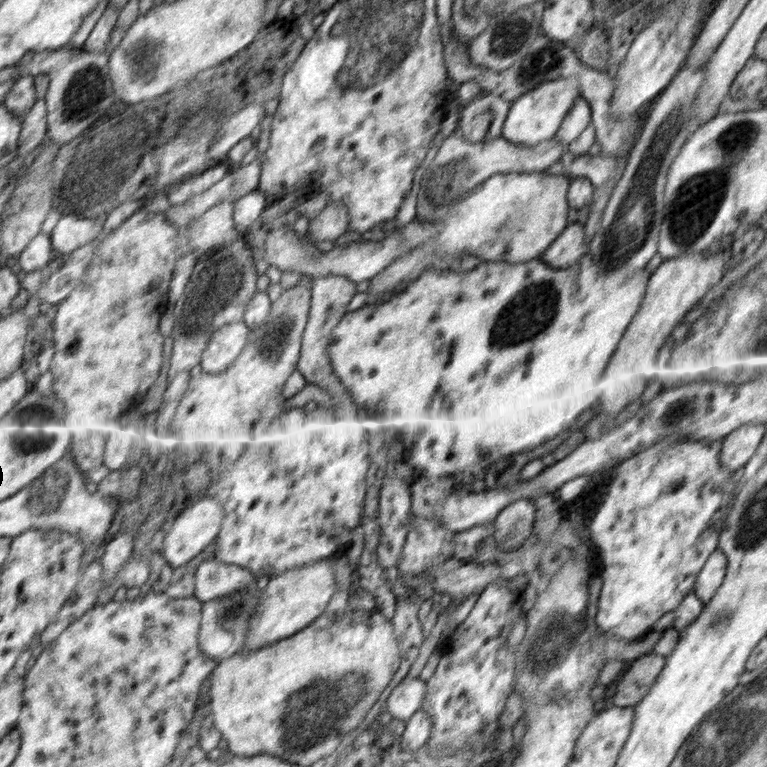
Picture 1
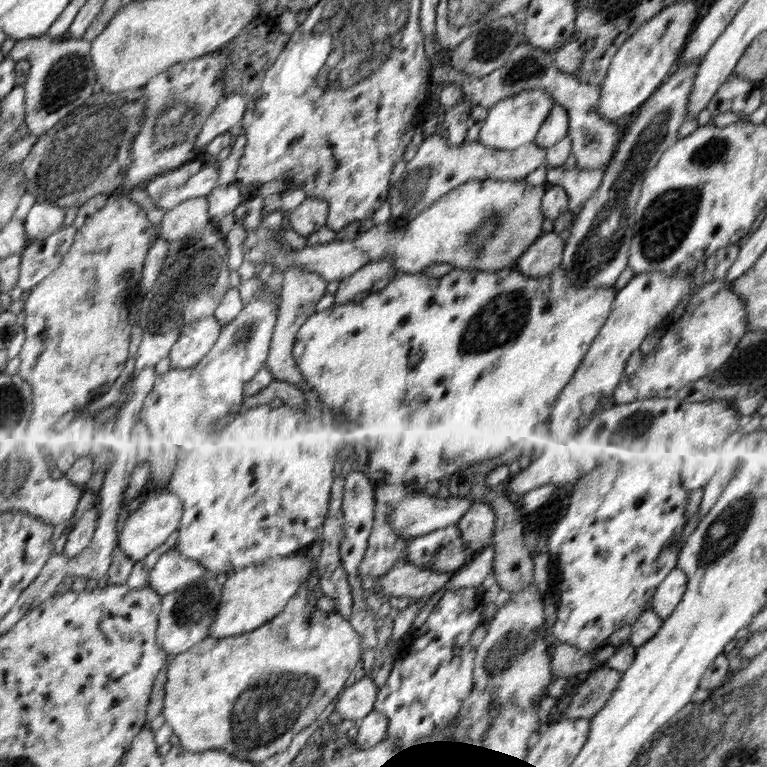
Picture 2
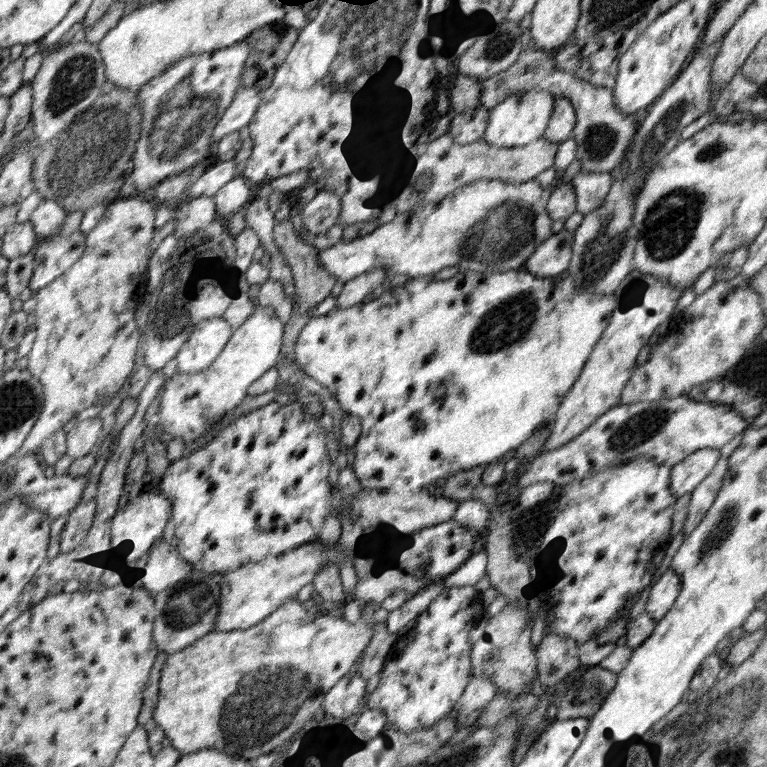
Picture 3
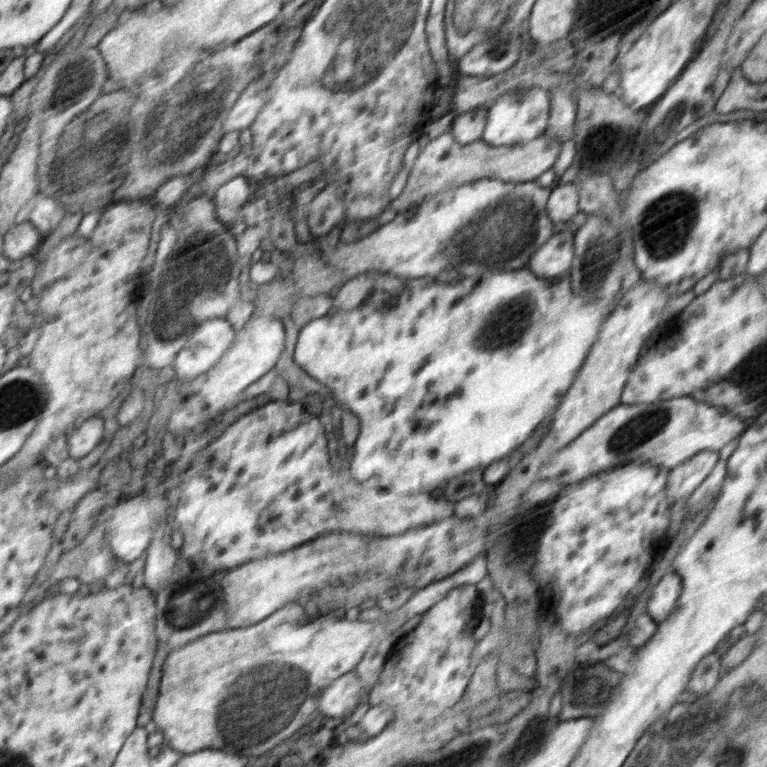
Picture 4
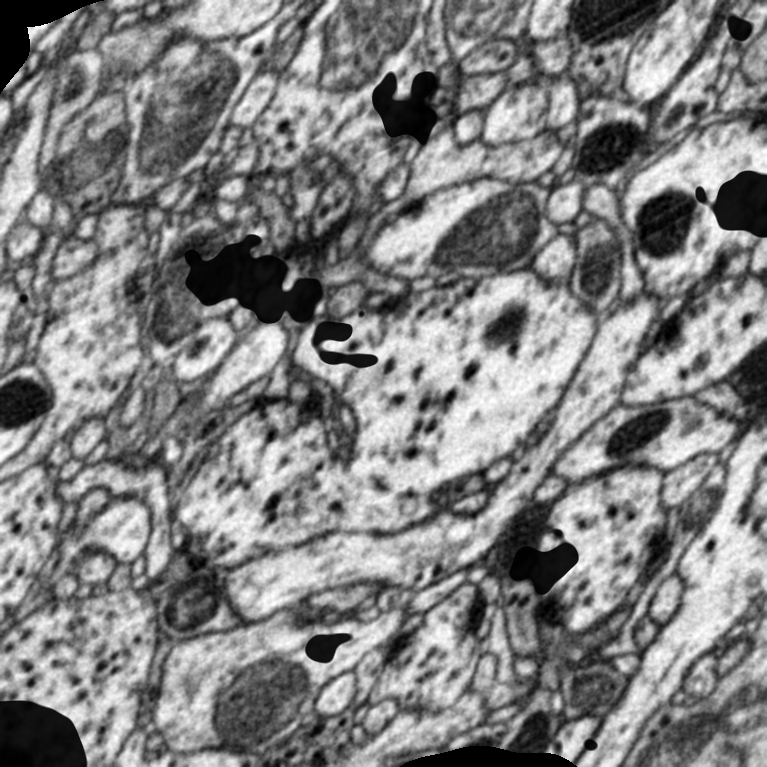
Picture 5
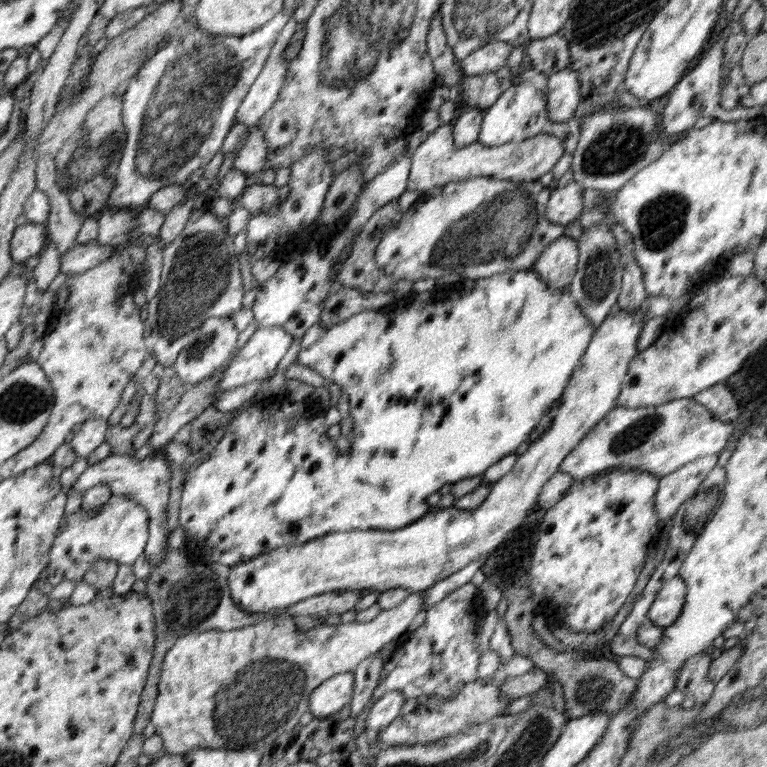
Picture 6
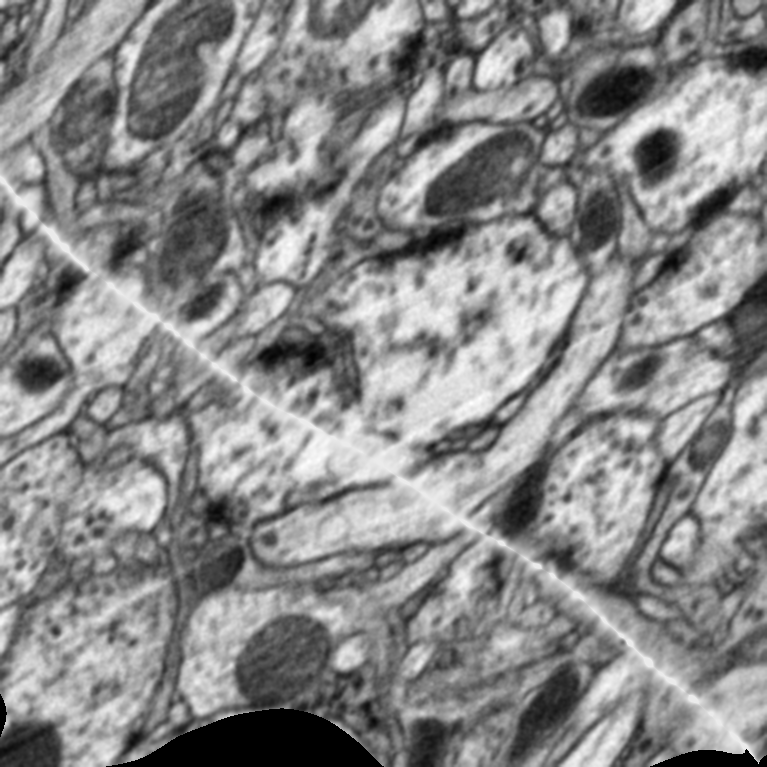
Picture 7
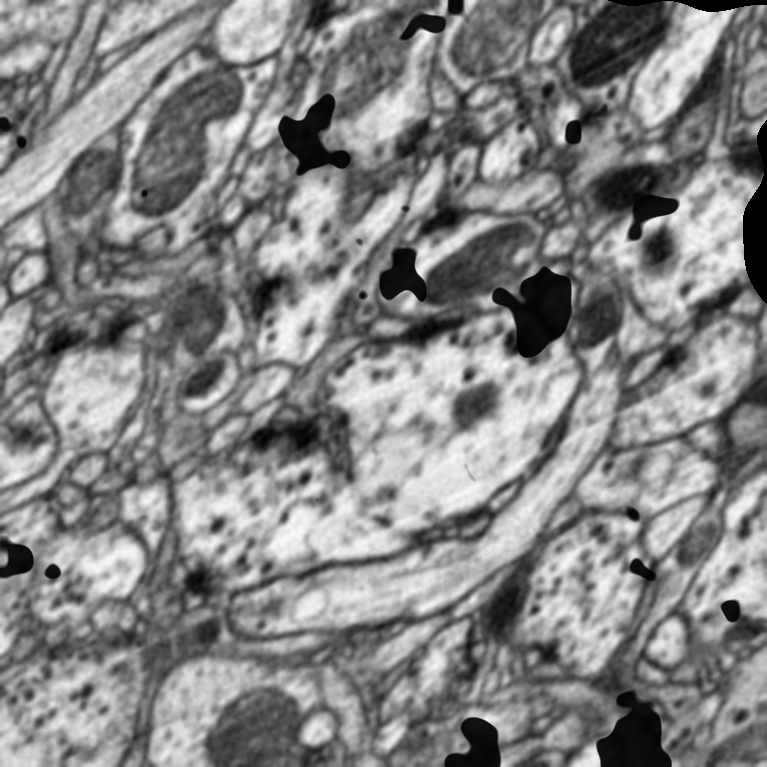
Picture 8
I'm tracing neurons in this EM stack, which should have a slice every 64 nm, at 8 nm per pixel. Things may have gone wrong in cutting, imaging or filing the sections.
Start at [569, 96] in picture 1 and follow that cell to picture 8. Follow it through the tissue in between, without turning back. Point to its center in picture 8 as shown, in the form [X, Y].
[513, 152]

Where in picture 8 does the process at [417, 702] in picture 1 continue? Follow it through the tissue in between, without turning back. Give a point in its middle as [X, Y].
[320, 726]

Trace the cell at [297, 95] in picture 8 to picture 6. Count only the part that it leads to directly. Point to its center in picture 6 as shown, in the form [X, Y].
[264, 96]

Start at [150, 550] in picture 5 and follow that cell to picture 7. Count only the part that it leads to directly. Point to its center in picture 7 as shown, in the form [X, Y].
[166, 443]

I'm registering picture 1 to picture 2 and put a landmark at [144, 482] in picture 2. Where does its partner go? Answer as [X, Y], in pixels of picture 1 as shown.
[181, 489]

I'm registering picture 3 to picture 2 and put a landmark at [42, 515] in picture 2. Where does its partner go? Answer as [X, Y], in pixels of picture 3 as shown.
[35, 515]

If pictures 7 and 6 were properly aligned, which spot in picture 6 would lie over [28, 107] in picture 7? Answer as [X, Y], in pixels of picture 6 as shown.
[34, 145]

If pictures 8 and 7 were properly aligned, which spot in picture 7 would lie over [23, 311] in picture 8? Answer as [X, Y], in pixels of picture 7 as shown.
[34, 247]

